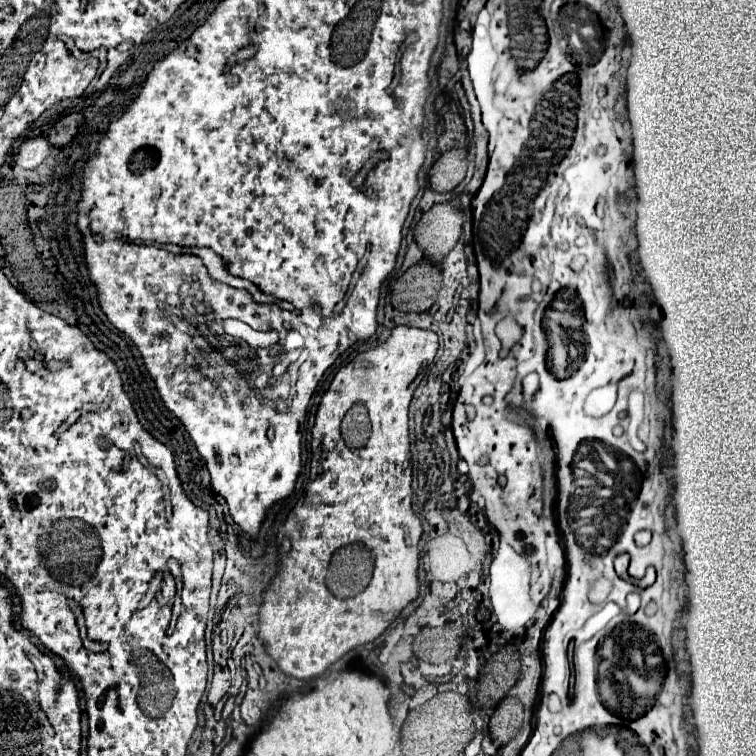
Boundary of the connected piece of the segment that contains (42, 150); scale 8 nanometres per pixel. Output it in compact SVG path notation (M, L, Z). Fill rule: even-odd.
M28 138L12 152L12 158L22 168L36 168L38 164L42 164L48 158L48 152L50 152L48 140Z

